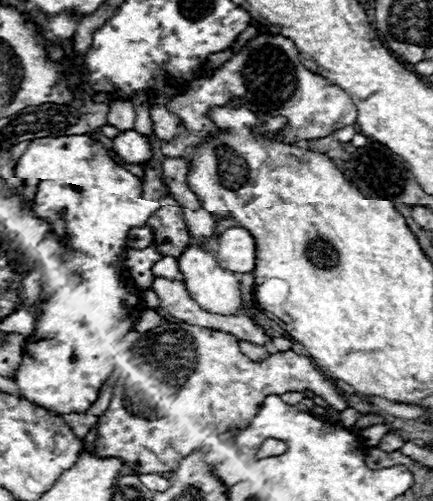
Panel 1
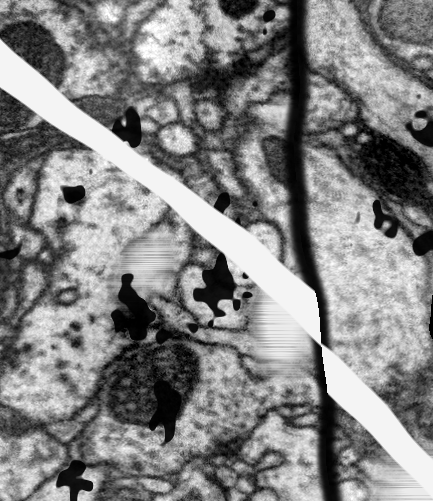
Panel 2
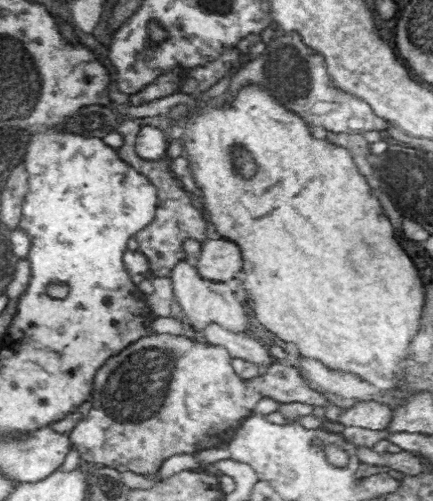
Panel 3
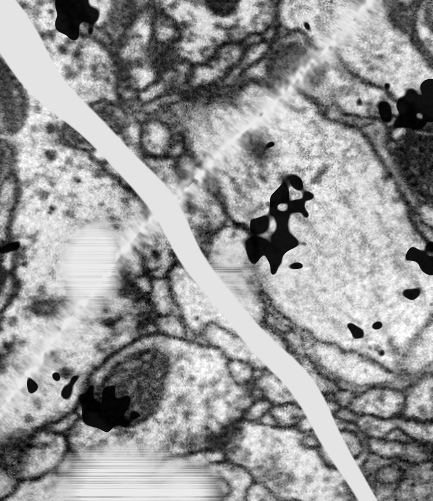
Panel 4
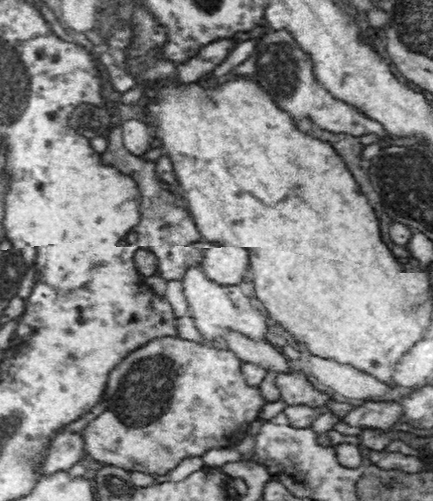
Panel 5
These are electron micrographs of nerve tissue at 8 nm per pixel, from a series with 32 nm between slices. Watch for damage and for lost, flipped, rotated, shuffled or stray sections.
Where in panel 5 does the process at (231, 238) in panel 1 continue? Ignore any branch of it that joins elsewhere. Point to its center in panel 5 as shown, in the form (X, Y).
(226, 264)

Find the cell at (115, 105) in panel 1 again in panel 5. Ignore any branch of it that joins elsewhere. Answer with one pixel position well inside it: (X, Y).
(166, 228)

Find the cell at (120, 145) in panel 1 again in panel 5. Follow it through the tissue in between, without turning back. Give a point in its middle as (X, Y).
(137, 137)

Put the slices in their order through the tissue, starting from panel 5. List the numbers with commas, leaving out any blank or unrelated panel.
5, 4, 3, 2, 1

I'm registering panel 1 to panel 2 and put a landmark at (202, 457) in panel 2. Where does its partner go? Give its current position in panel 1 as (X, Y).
(203, 454)

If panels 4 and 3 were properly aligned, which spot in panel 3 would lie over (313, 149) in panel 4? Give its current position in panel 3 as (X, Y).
(297, 164)

